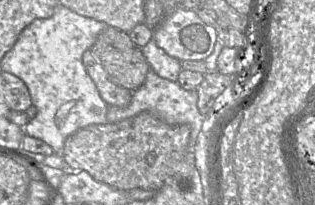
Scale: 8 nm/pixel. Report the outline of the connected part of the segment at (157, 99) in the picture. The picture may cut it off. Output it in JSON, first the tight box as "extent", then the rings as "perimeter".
{"extent":[106,67,204,147],"perimeter":[[[150,67],[143,85],[133,92],[130,104],[127,107],[109,105],[106,117],[110,123],[118,122],[147,111],[169,125],[186,124],[191,130],[190,147],[192,147],[197,141],[204,121],[204,115],[198,110],[197,101],[196,90],[185,90],[177,81],[170,81],[158,76]]]}

